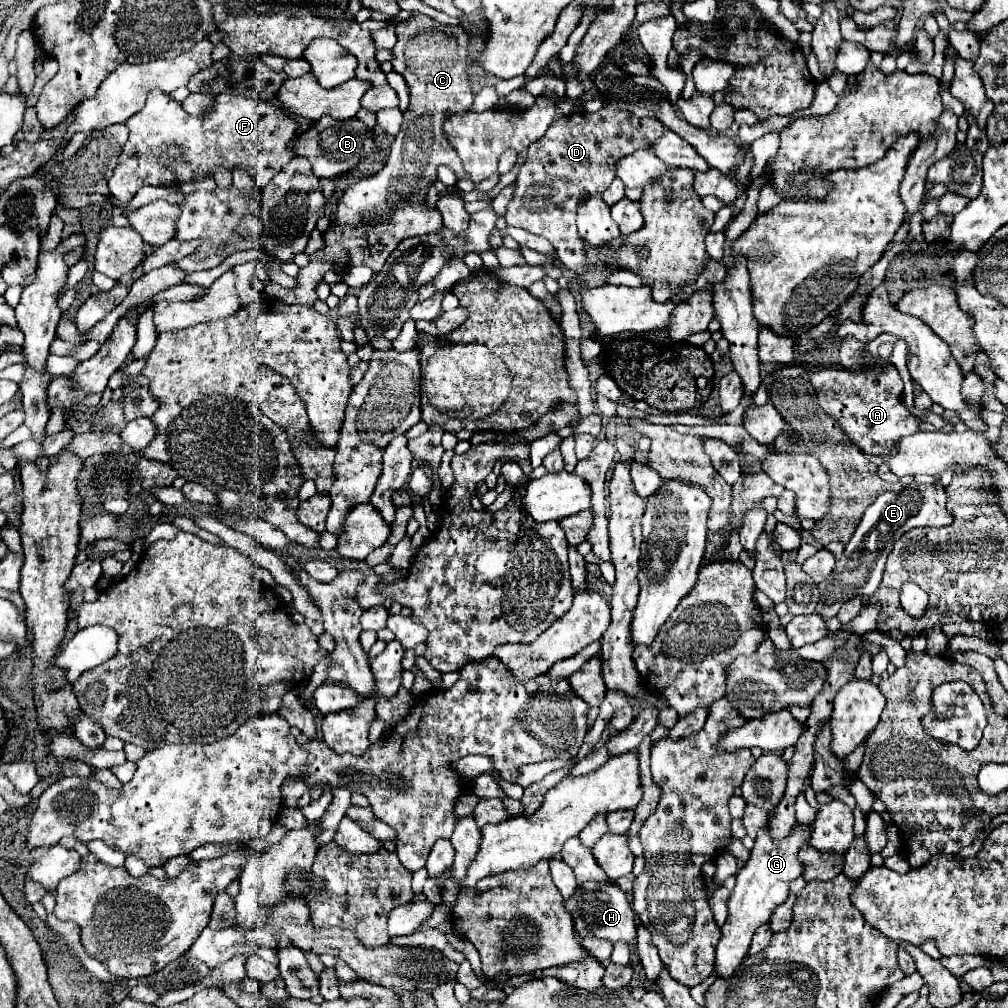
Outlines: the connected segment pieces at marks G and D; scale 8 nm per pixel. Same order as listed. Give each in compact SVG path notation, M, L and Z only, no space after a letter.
M808 825L794 827L788 837L784 837L782 841L776 841L776 843L770 837L770 827L758 831L756 843L750 851L750 859L738 871L736 887L732 889L732 895L728 901L728 919L726 919L726 925L722 925L722 937L720 937L718 949L716 949L716 973L720 977L730 977L730 973L734 973L734 969L738 969L738 965L742 963L742 959L748 953L748 947L750 947L750 941L752 941L752 935L756 933L756 929L760 925L768 923L772 917L772 911L786 901L786 897L790 893L788 891L790 881L800 877L804 871L804 863L798 859L798 851L808 841L810 841Z
M604 105L596 113L574 111L556 119L554 125L528 147L528 159L516 179L514 199L508 203L504 215L506 225L546 237L556 247L560 261L578 275L584 275L590 261L584 241L576 231L578 201L584 201L590 193L604 193L616 175L616 161L636 149L650 147L662 133L664 125L658 119L640 119L614 105Z

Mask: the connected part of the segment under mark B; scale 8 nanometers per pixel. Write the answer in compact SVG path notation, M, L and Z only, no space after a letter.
M322 117L320 121L312 123L312 127L306 133L302 133L302 137L294 141L294 153L310 159L314 175L318 179L332 179L354 171L362 161L376 161L380 155L380 147L374 131L370 131L362 121L352 119L346 123L336 121L332 117Z

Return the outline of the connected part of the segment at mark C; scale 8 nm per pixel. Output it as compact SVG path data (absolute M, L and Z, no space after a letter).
M452 27L452 31L458 37L452 37L444 31L428 29L424 33L424 61L410 59L408 65L394 65L394 69L406 79L410 105L404 111L402 127L392 143L392 153L386 167L380 173L354 183L342 193L342 199L336 205L336 215L330 221L330 227L322 233L326 247L310 255L310 263L298 271L296 287L290 289L268 283L264 291L270 299L288 305L312 305L318 299L316 285L324 279L328 271L366 265L374 273L378 273L388 255L404 239L442 231L442 215L438 213L438 209L426 205L426 193L432 181L438 179L438 165L460 165L458 153L448 143L444 121L454 115L466 115L474 99L470 77L466 73L468 35L462 27Z

